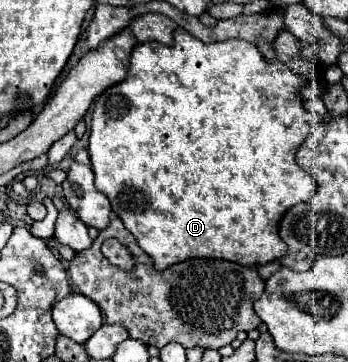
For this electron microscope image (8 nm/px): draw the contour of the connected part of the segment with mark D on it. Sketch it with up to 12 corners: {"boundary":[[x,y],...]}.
{"boundary":[[251,42],[137,44],[97,190],[153,258],[253,266],[315,194],[309,82]]}

